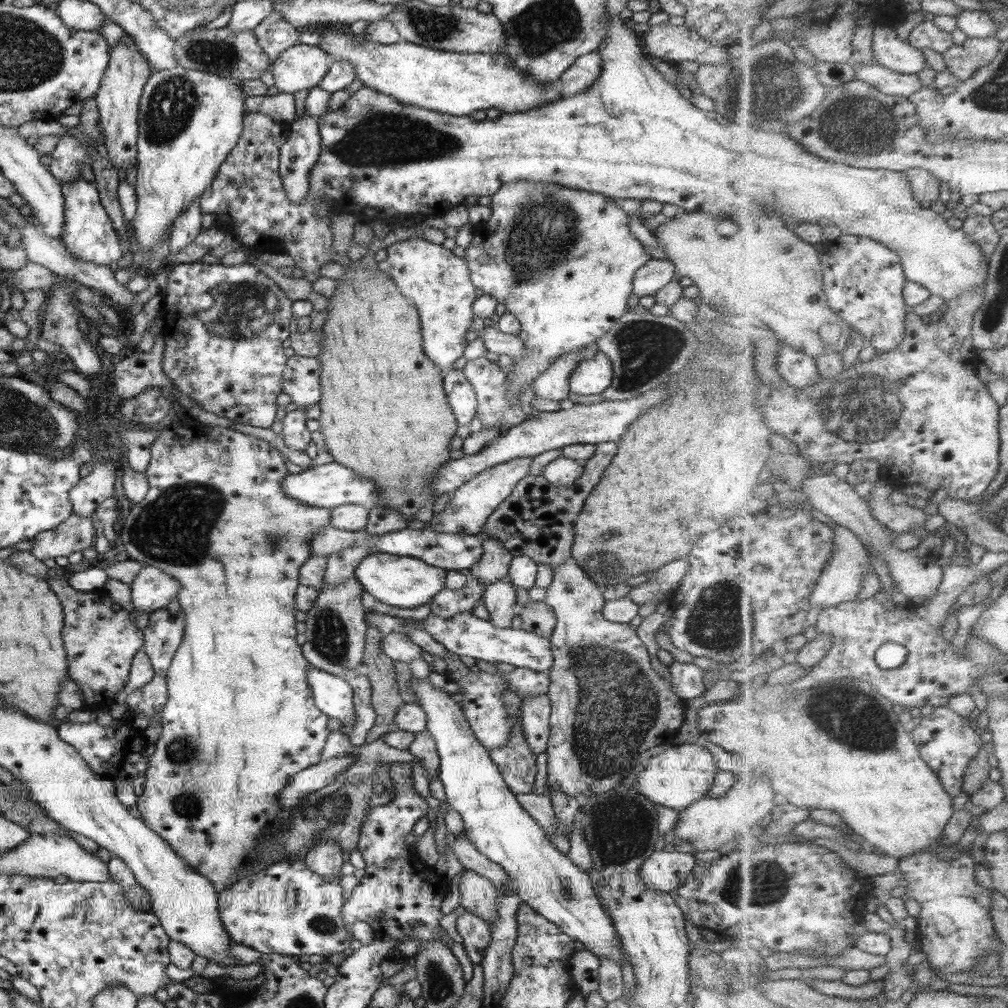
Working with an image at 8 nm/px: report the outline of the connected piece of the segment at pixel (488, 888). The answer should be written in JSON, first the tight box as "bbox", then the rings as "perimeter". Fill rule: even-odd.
{"bbox":[458,869,498,930],"perimeter":[[[464,869],[458,890],[460,904],[465,910],[488,921],[490,930],[494,930],[494,919],[498,917],[498,894],[494,883],[472,870]]]}

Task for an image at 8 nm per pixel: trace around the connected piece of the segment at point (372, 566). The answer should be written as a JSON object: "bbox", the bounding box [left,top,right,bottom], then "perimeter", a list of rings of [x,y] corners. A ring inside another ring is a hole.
{"bbox":[354,553,447,608],"perimeter":[[[375,553],[362,560],[354,572],[364,592],[376,600],[398,608],[420,608],[446,587],[447,571],[411,556]]]}

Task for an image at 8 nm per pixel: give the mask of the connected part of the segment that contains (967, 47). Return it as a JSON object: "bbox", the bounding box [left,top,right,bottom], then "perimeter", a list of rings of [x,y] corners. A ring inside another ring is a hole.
{"bbox":[943,37,1003,82],"perimeter":[[[998,37],[972,38],[964,44],[954,45],[943,56],[948,71],[964,82],[973,78],[982,67],[992,64],[1002,48],[1003,41]]]}

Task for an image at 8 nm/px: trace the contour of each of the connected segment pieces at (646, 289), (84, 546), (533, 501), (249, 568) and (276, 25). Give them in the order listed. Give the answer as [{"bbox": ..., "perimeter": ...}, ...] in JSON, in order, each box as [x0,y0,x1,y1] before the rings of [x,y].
[{"bbox":[633,258,675,297],"perimeter":[[[652,258],[634,274],[633,293],[638,297],[652,296],[674,280],[675,266],[666,259]]]},{"bbox":[32,514,96,561],"perimeter":[[[72,514],[68,520],[62,522],[46,532],[40,532],[33,540],[32,555],[36,559],[45,561],[57,556],[69,556],[74,552],[84,552],[91,549],[96,541],[96,529],[92,517],[82,517]]]},{"bbox":[480,441,618,570],"perimeter":[[[618,441],[597,444],[592,457],[582,463],[583,470],[581,478],[570,486],[550,484],[542,474],[539,476],[528,474],[524,478],[521,478],[520,482],[514,487],[512,494],[510,494],[504,502],[498,504],[496,510],[488,516],[484,528],[480,530],[480,536],[490,535],[490,537],[498,537],[498,539],[504,543],[504,547],[506,547],[514,557],[525,555],[536,563],[546,563],[546,565],[550,565],[552,570],[556,566],[572,562],[570,550],[572,549],[575,535],[574,521],[580,514],[580,511],[582,511],[586,498],[590,497],[594,486],[600,482],[600,478],[602,478],[606,467],[617,453],[617,446]]]},{"bbox":[119,412,332,892],"perimeter":[[[179,412],[179,415],[180,419],[174,418],[175,414],[170,416],[165,421],[164,428],[160,430],[160,435],[152,442],[150,464],[145,470],[149,484],[148,494],[142,502],[132,504],[130,514],[126,516],[119,534],[131,560],[142,565],[154,566],[179,583],[176,600],[185,615],[182,643],[174,653],[166,673],[168,701],[162,709],[162,732],[156,741],[155,752],[148,757],[146,781],[136,805],[146,826],[166,841],[190,867],[210,879],[216,892],[220,892],[236,883],[236,875],[244,867],[243,864],[254,857],[258,841],[267,840],[264,835],[271,832],[273,820],[283,809],[280,806],[280,791],[286,789],[294,774],[322,760],[322,749],[330,734],[330,718],[315,706],[308,685],[306,671],[310,669],[310,664],[304,658],[301,646],[296,643],[298,634],[295,628],[295,595],[300,585],[300,568],[312,555],[310,540],[326,524],[330,524],[332,509],[306,505],[284,493],[282,482],[289,474],[285,456],[270,443],[236,431],[232,427],[213,427],[191,418],[188,414]]]},{"bbox":[253,12,300,61],"perimeter":[[[271,12],[253,28],[262,50],[274,61],[284,50],[300,44],[300,30],[284,19],[282,13]]]}]

